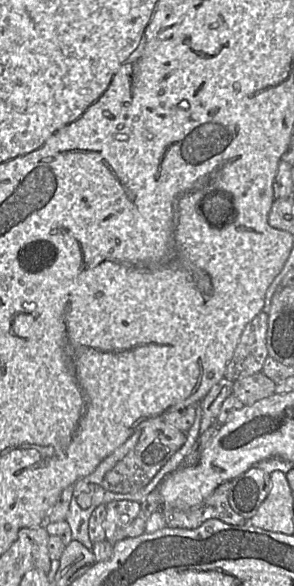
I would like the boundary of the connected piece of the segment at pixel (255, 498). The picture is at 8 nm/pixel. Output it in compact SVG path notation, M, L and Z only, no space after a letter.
M252 467L230 481L229 503L246 520L252 518L271 489L270 474Z

